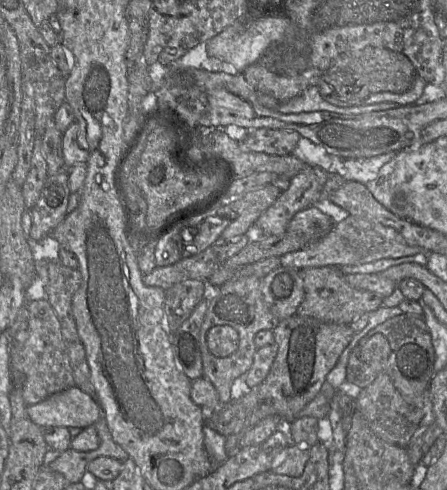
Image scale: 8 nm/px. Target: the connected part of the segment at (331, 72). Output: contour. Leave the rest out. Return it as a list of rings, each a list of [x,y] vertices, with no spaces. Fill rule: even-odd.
[[[365,47],[339,55],[320,77],[317,87],[321,97],[334,106],[363,106],[361,102],[372,94],[406,92],[416,76],[414,65],[405,55],[386,48]]]

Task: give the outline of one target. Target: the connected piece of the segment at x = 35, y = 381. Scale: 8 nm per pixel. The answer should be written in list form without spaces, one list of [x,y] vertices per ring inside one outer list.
[[[46,298],[31,299],[27,302],[27,308],[29,311],[29,336],[24,341],[23,345],[14,343],[13,348],[9,349],[9,361],[12,389],[14,386],[14,371],[24,372],[26,374],[26,380],[23,384],[22,396],[26,405],[31,406],[43,401],[55,393],[76,386],[76,384],[71,367],[70,357],[63,338],[61,325],[49,301]]]

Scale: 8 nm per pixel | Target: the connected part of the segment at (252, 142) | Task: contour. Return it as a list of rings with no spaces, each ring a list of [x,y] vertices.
[[[248,129],[246,137],[238,142],[244,152],[285,156],[294,151],[301,136],[296,131],[279,129]]]

